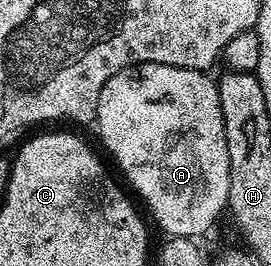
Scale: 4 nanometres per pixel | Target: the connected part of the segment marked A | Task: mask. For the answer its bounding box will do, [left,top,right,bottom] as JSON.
[95,62,230,239]

